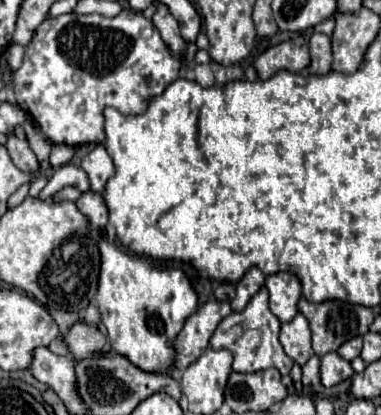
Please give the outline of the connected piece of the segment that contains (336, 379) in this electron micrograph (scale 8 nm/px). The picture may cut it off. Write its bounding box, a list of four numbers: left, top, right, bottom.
[320,353,354,387]

